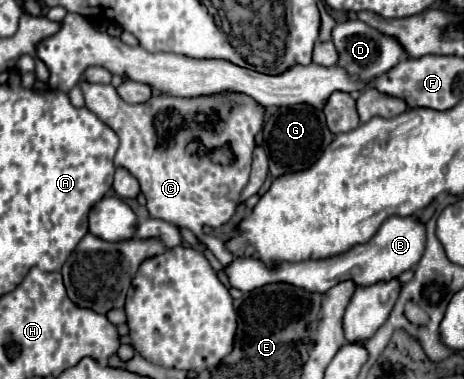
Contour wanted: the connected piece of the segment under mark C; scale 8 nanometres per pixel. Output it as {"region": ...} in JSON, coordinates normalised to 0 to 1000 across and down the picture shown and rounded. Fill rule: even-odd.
{"region":[[[172,208],[172,230],[185,282],[259,361],[246,435],[276,446],[297,472],[323,573],[409,604],[418,620],[431,620],[433,639],[450,644],[442,649],[481,702],[498,694],[502,675],[487,662],[485,644],[455,639],[478,636],[478,628],[444,620],[435,599],[474,599],[504,567],[517,504],[534,483],[543,398],[552,383],[552,351],[565,335],[569,282],[517,245],[474,245],[418,261],[332,251],[319,272],[280,277],[259,261],[241,224],[198,224]],[[418,361],[435,367],[444,388],[478,388],[496,372],[509,430],[466,435],[427,409],[401,409],[401,377]]]}

